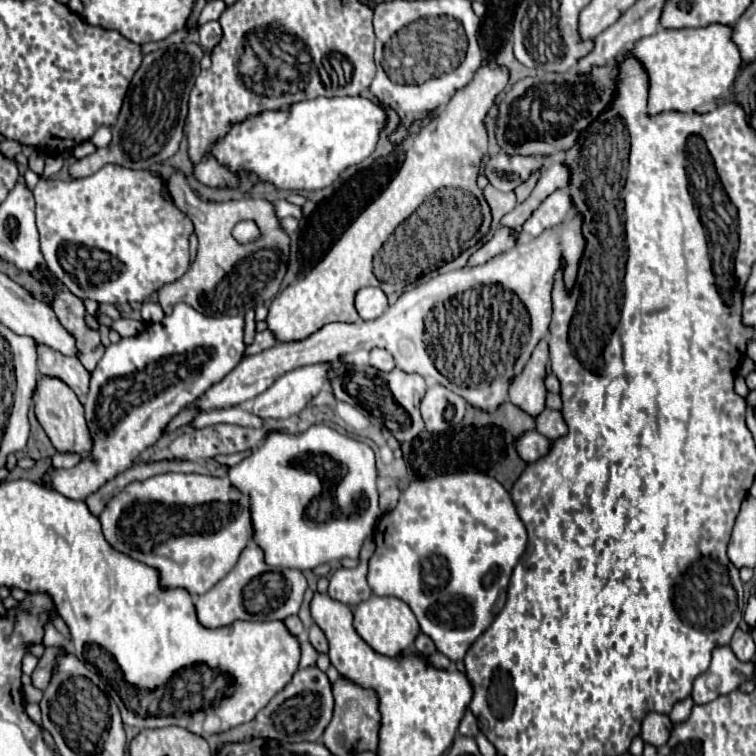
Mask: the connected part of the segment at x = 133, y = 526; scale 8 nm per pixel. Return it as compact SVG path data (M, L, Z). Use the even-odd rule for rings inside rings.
M161 474L147 478L145 482L131 482L109 500L99 520L107 542L115 550L157 568L161 574L161 586L185 588L189 594L205 594L213 584L229 574L253 538L249 496L241 494L241 490L237 490L227 478L205 474Z

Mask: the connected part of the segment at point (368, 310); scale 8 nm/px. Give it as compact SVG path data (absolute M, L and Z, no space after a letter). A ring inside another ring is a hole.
M361 288L355 296L355 308L363 320L375 320L385 312L387 296L381 288Z

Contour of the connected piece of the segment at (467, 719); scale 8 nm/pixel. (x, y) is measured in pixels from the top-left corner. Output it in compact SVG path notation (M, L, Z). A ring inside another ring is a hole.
M467 709L458 727L458 732L465 736L472 736L479 732L478 720L474 714Z

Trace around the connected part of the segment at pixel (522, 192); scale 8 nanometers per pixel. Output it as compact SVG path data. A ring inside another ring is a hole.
M545 168L535 170L533 174L529 174L529 178L527 178L525 182L521 182L521 186L517 186L517 190L515 190L515 194L517 194L517 202L523 202L523 200L525 200L525 198L531 194L531 190L535 188L535 184L537 184L539 176L543 174L543 170L545 170Z

